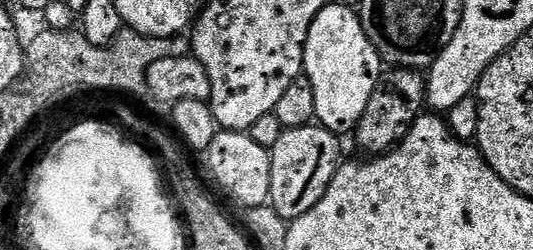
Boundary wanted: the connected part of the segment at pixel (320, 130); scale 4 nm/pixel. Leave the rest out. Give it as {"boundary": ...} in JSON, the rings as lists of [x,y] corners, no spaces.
{"boundary":[[[320,125],[290,127],[279,137],[271,149],[271,193],[269,203],[277,211],[277,217],[292,221],[303,217],[327,193],[342,158],[338,136]]]}

